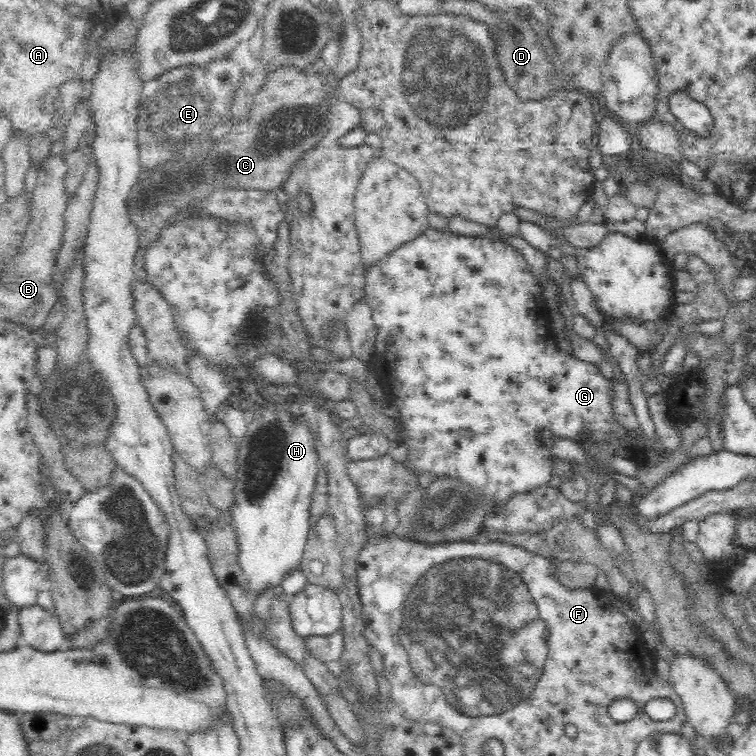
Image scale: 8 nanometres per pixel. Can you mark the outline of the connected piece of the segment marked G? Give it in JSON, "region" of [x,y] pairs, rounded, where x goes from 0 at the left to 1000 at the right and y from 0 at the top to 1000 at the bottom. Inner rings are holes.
{"region":[[[565,296],[558,310],[516,333],[511,341],[500,347],[483,364],[484,398],[492,409],[493,426],[500,437],[500,447],[496,452],[497,468],[503,471],[505,481],[513,484],[516,489],[521,487],[521,479],[524,479],[524,484],[529,484],[526,487],[526,508],[532,511],[532,516],[545,516],[545,524],[542,524],[542,519],[526,521],[525,538],[532,542],[528,554],[536,563],[536,585],[541,594],[540,607],[542,607],[542,612],[554,622],[554,626],[573,624],[582,630],[608,630],[612,635],[619,635],[619,639],[638,644],[638,649],[653,652],[664,669],[676,653],[706,646],[729,635],[729,603],[725,603],[720,590],[714,590],[708,583],[709,566],[725,565],[738,577],[755,579],[772,565],[780,565],[788,578],[807,581],[817,590],[823,585],[829,585],[824,566],[808,553],[803,500],[791,491],[786,479],[767,478],[762,471],[755,472],[746,468],[735,459],[735,447],[725,435],[724,429],[728,423],[728,410],[717,396],[717,377],[709,370],[705,361],[700,349],[694,347],[693,339],[671,320],[661,316],[656,317],[652,313],[604,310],[594,300],[575,302]],[[545,481],[548,481],[548,511],[542,505],[545,492],[540,489],[540,487],[545,487]]]}

